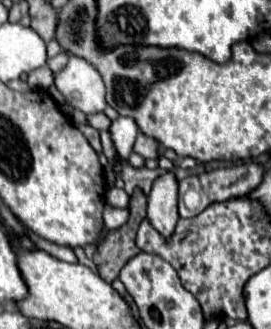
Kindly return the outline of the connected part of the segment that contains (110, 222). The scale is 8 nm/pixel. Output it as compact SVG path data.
M114 207L114 209L104 209L104 225L108 231L116 231L122 225L126 225L130 217L130 209L128 207Z

